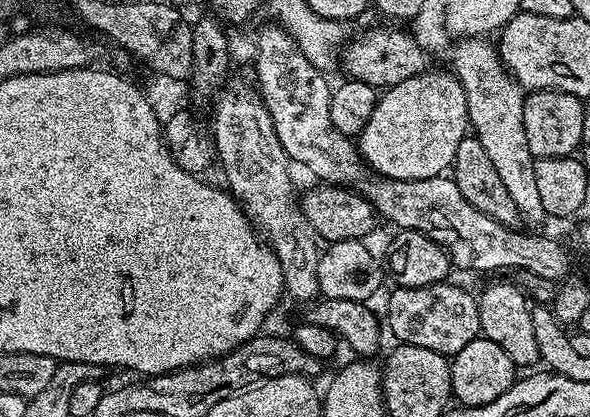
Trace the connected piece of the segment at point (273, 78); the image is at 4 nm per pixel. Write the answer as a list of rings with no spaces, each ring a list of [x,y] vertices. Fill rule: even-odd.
[[[269,24],[258,34],[258,51],[254,54],[254,70],[258,73],[257,93],[272,116],[272,124],[276,128],[276,136],[280,136],[280,144],[290,157],[291,163],[307,166],[315,174],[317,181],[331,186],[353,188],[367,198],[377,215],[395,222],[398,230],[415,230],[428,236],[436,244],[446,249],[451,263],[462,270],[506,270],[511,266],[514,270],[522,270],[526,274],[534,274],[537,278],[561,283],[567,277],[566,269],[570,262],[566,252],[554,238],[536,238],[532,234],[521,234],[521,229],[500,224],[492,216],[472,208],[468,200],[464,200],[464,192],[454,182],[453,177],[439,176],[428,180],[392,180],[374,173],[365,162],[353,141],[342,134],[332,124],[332,104],[330,103],[331,83],[326,83],[327,75],[318,70],[302,54],[302,49],[290,39],[277,25]]]

